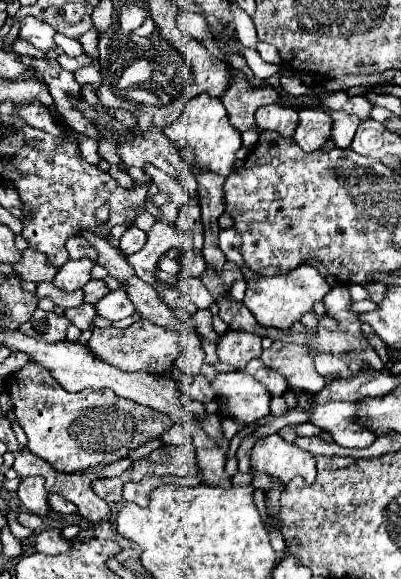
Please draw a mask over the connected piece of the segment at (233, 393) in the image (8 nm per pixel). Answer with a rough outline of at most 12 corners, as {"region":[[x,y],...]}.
{"region":[[245,371],[211,387],[227,417],[251,425],[269,415],[269,391]]}

